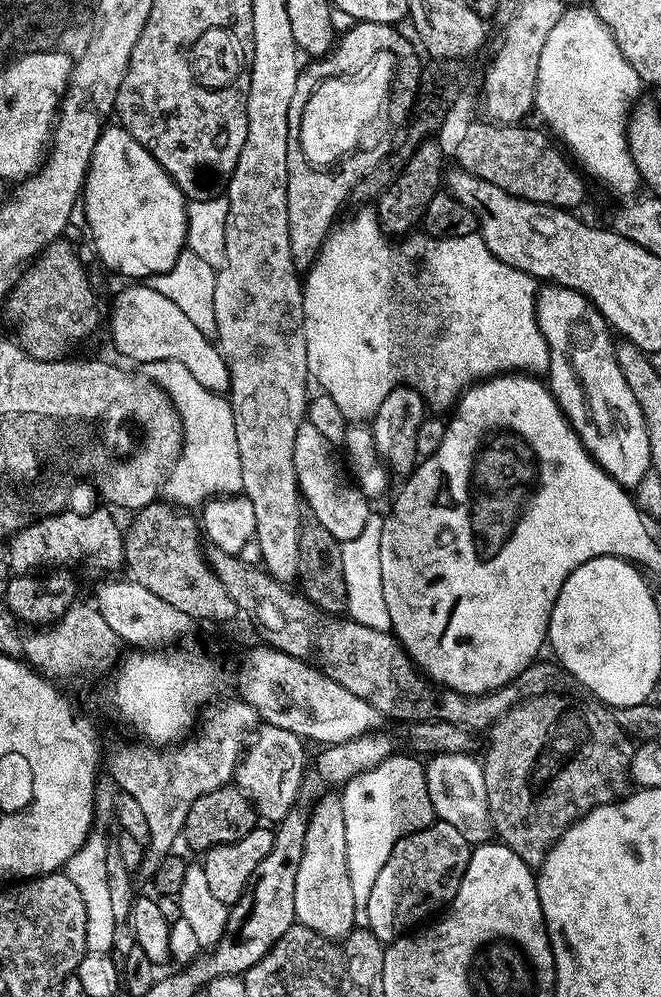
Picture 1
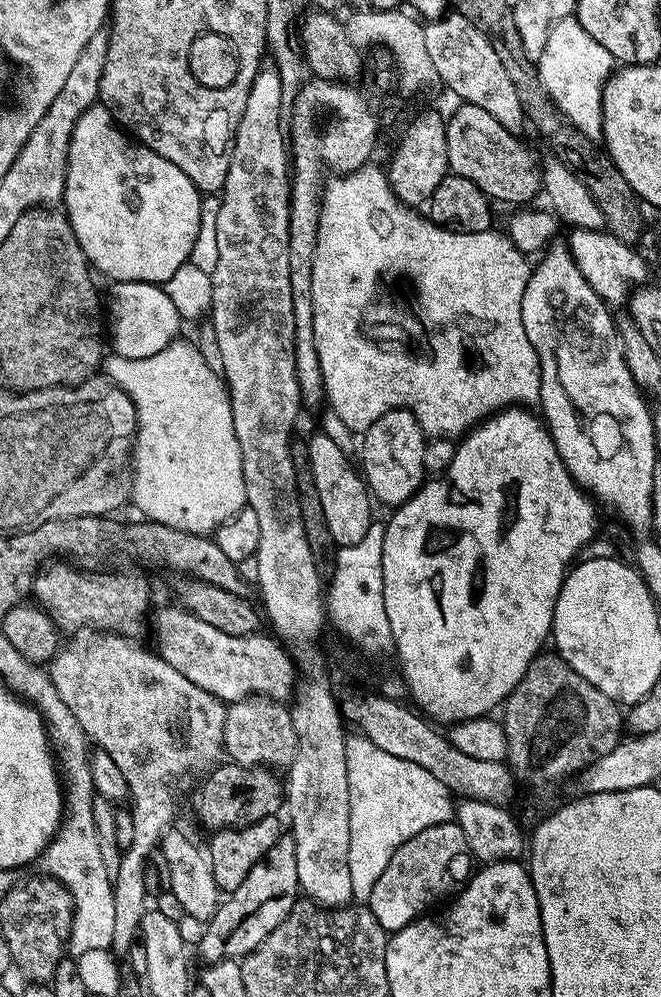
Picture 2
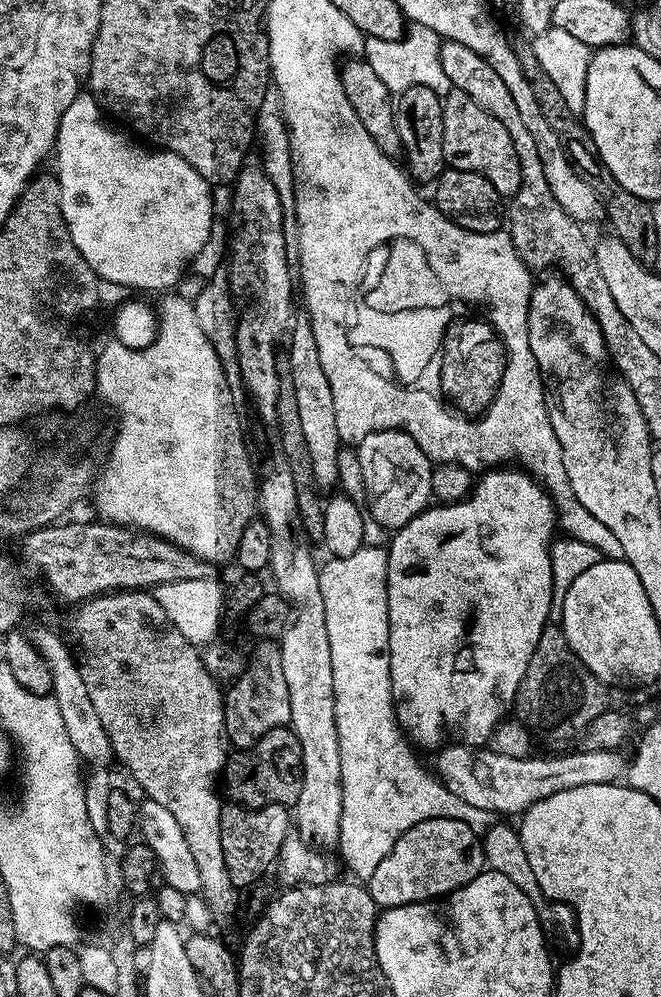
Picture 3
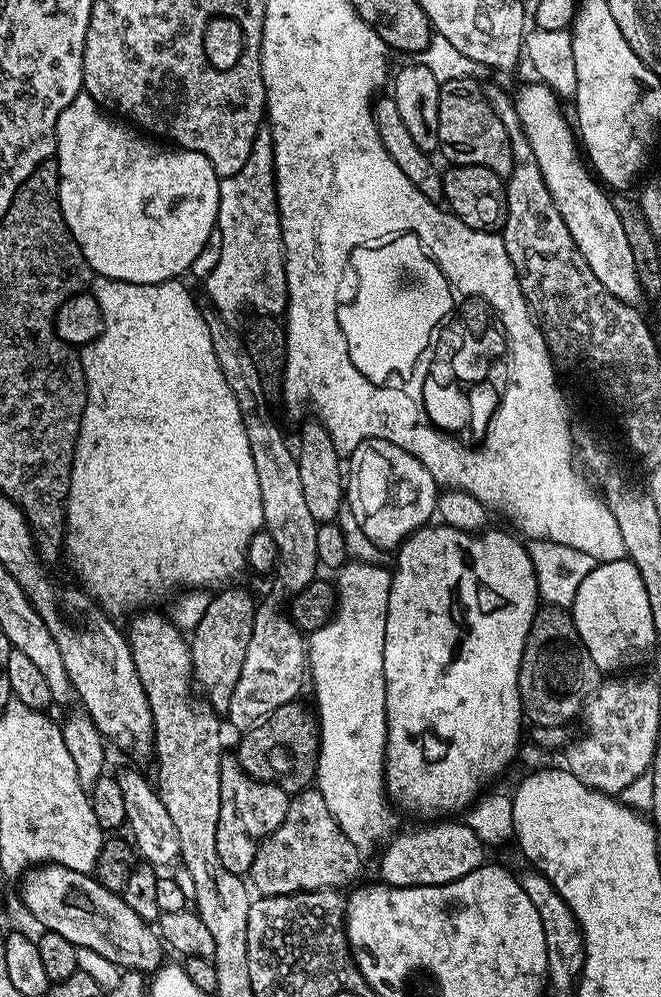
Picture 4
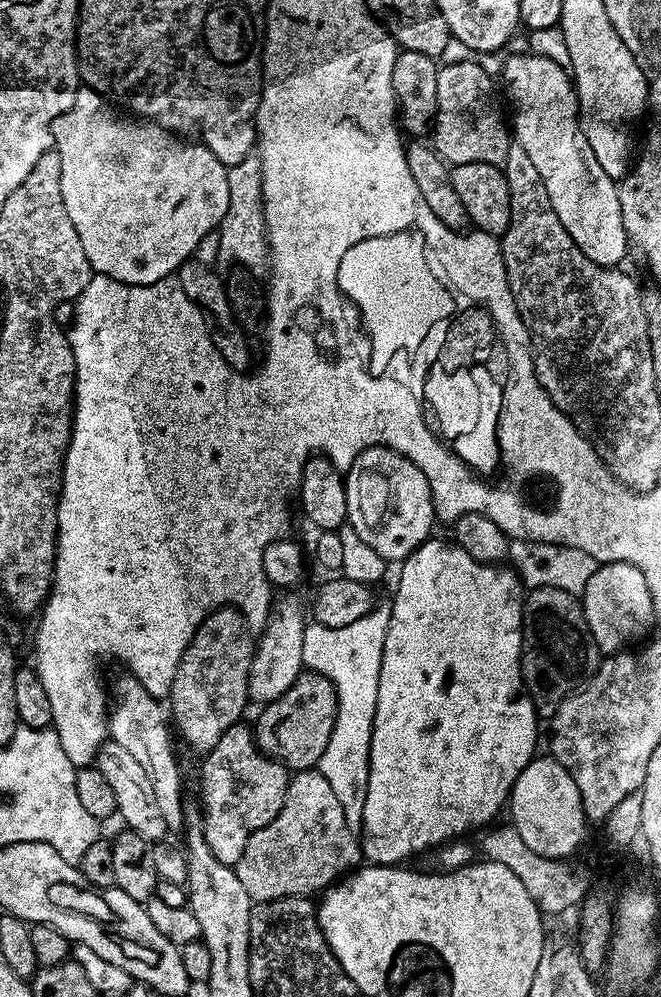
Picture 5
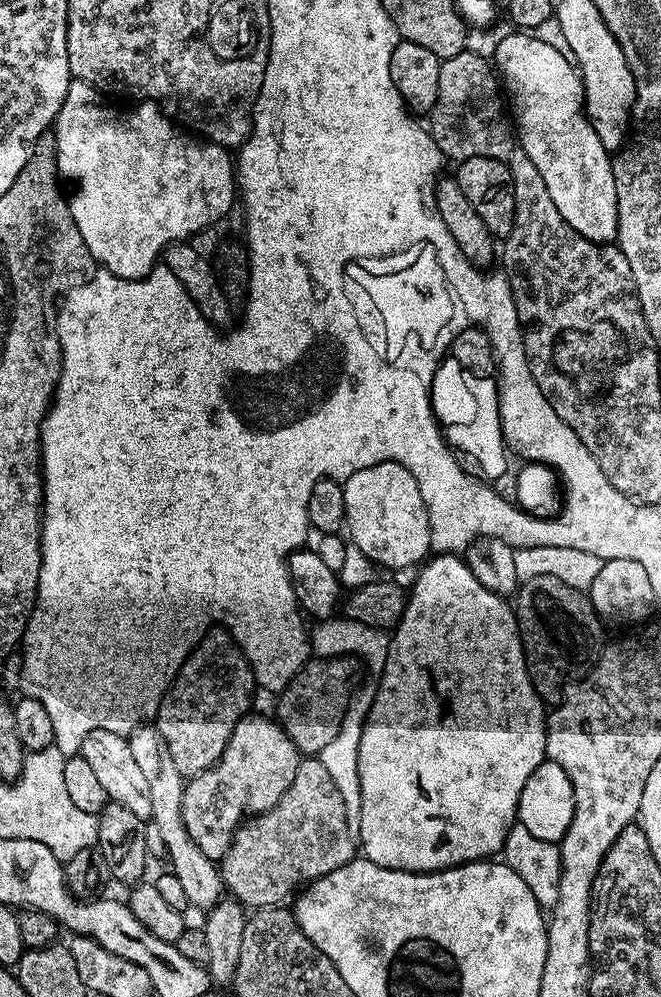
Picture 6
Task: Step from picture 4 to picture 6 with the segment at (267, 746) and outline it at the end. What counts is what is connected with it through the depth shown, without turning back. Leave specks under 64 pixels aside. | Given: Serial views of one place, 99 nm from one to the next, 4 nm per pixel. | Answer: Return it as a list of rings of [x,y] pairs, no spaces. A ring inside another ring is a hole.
[[[351,656],[309,658],[279,693],[275,719],[301,754],[319,754],[338,735],[348,703],[358,688],[356,664]]]

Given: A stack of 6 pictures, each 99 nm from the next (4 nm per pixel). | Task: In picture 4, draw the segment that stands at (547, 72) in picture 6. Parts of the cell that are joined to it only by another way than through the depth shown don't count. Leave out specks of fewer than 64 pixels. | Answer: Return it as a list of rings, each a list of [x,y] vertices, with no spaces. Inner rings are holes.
[[[533,82],[520,93],[515,93],[514,103],[520,119],[519,131],[528,139],[534,158],[538,158],[538,170],[542,170],[542,178],[566,222],[566,228],[570,230],[570,236],[574,238],[576,248],[606,290],[622,302],[635,305],[642,293],[636,277],[634,254],[630,254],[630,242],[626,239],[626,230],[622,230],[622,218],[618,218],[613,197],[607,196],[609,193],[586,163],[577,133],[569,117],[567,120],[560,109],[561,97],[545,84]]]

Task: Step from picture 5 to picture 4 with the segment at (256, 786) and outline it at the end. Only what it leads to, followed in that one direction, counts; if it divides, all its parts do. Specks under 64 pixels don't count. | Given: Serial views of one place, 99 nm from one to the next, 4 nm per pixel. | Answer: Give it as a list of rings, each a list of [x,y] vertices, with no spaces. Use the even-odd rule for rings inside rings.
[[[221,755],[218,858],[222,858],[222,866],[226,866],[226,870],[235,876],[243,877],[251,873],[261,842],[274,830],[278,830],[286,818],[289,793],[284,793],[279,783],[264,782],[263,779],[251,776],[235,755]]]

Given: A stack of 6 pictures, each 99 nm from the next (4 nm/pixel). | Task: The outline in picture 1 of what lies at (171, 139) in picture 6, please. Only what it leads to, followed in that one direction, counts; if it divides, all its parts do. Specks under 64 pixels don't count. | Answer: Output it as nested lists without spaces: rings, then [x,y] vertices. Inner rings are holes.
[[[108,126],[101,132],[98,142],[94,146],[94,154],[90,158],[88,177],[84,180],[82,212],[83,208],[84,216],[88,219],[88,232],[92,235],[92,244],[96,247],[96,252],[100,255],[101,262],[112,272],[121,272],[124,276],[132,276],[128,278],[153,278],[162,275],[166,271],[170,271],[176,260],[179,258],[180,253],[185,251],[186,228],[188,226],[188,200],[184,197],[182,190],[178,185],[170,178],[170,174],[166,174],[164,167],[153,158],[150,154],[150,150],[146,150],[142,147],[142,145],[139,144],[124,128],[119,126]]]

